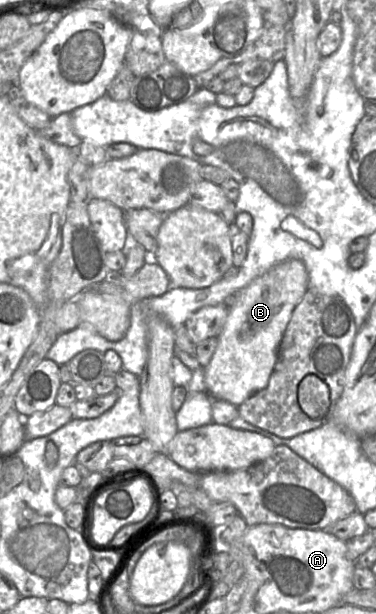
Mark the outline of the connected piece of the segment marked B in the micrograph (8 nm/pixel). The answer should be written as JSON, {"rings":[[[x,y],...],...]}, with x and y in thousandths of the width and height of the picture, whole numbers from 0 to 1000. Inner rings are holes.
{"rings":[[[766,422],[676,454],[622,480],[601,524],[580,547],[577,567],[556,593],[543,598],[548,634],[564,650],[596,651],[636,663],[710,629],[777,508],[816,472],[819,445],[809,428],[795,422]]]}

